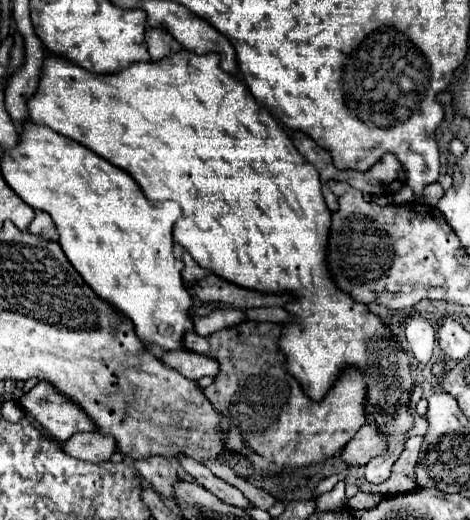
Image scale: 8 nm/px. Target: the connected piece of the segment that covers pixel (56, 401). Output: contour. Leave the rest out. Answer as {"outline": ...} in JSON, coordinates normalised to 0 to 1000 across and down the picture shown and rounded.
{"outline":[[[79,735],[45,762],[45,781],[126,850],[164,831],[198,831],[206,819],[109,738]]]}

